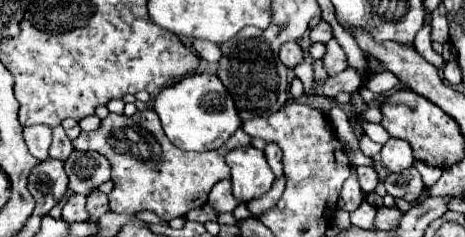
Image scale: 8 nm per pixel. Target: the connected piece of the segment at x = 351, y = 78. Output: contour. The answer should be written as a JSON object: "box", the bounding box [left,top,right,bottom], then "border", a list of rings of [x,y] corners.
{"box":[323,67,363,99],"border":[[[347,67],[343,73],[333,75],[333,77],[329,77],[329,79],[323,83],[323,95],[325,95],[327,99],[335,99],[335,95],[337,95],[339,91],[353,93],[353,91],[357,91],[361,85],[363,85],[361,75],[359,75],[353,67]]]}

